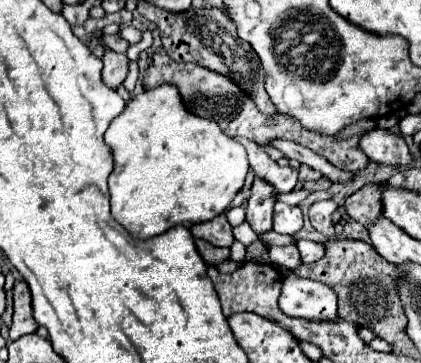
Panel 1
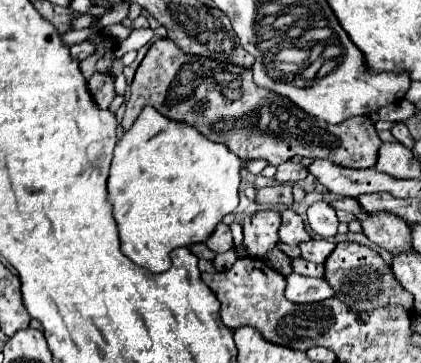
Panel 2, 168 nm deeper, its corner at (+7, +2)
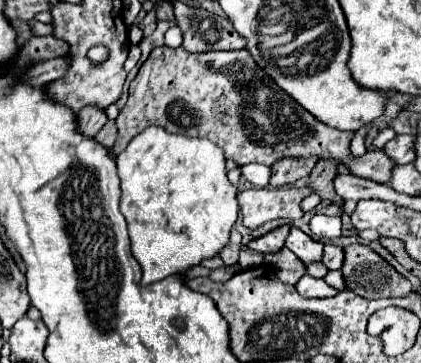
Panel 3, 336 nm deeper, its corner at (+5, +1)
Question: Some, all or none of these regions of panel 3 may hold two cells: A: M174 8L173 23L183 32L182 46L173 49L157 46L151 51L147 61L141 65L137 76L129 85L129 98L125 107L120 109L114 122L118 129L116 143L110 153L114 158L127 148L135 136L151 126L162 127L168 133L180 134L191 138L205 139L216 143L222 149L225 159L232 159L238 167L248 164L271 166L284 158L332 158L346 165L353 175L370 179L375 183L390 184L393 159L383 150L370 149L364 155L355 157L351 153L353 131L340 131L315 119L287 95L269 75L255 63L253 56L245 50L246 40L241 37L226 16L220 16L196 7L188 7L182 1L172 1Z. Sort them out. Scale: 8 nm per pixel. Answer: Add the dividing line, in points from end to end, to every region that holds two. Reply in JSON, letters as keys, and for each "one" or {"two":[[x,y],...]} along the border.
{"A":{"two":[[182,46],[190,52],[244,48]]}}

